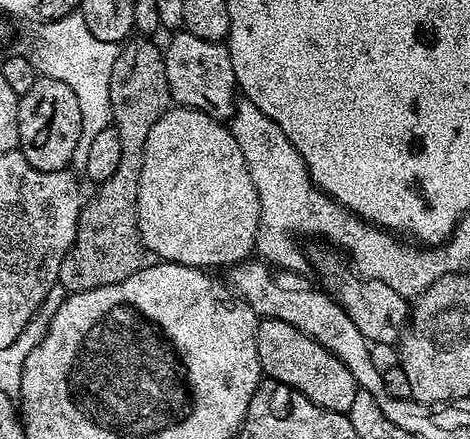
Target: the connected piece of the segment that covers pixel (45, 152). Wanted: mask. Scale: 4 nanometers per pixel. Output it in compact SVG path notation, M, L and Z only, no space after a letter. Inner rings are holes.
M38 75L35 86L27 90L27 94L21 96L19 102L19 134L21 135L20 152L40 172L64 172L70 167L73 155L78 155L83 144L81 135L81 115L79 114L79 98L75 98L75 90L67 86L67 82L61 82L50 76Z

